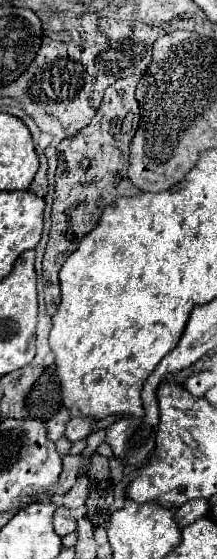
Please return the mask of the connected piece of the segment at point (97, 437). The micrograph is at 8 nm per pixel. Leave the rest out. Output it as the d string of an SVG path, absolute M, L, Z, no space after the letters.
M103 428L103 430L93 432L93 434L87 438L87 448L85 448L83 456L85 456L85 458L89 458L89 456L95 452L95 448L97 448L101 442L105 442L105 428Z

